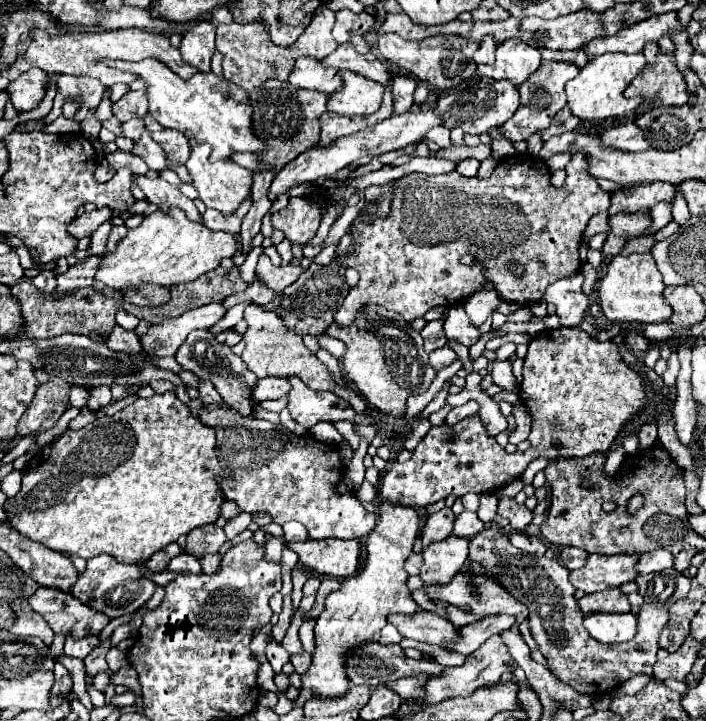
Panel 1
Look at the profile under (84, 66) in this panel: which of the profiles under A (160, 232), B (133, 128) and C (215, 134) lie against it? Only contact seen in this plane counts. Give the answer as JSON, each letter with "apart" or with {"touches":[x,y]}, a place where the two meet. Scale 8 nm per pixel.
{"A":"apart","B":"apart","C":{"touches":[142,60]}}

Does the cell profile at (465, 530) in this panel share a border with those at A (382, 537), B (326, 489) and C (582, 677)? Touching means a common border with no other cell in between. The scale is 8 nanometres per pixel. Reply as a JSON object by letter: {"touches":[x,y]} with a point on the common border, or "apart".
{"A":"apart","B":"apart","C":{"touches":[476,534]}}

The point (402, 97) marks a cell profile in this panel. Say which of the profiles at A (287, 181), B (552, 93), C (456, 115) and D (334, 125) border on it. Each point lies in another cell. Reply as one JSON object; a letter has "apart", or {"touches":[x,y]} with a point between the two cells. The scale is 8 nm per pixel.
{"A":{"touches":[401,113]},"B":"apart","C":"apart","D":{"touches":[391,99]}}

